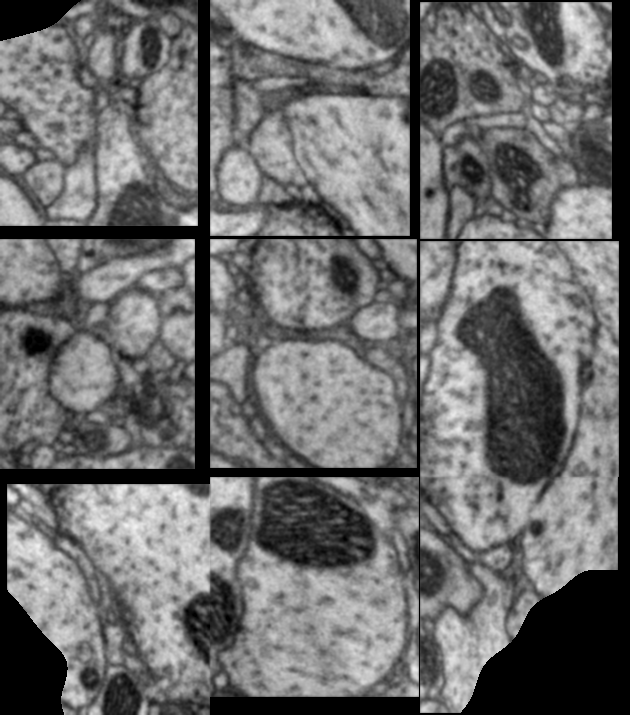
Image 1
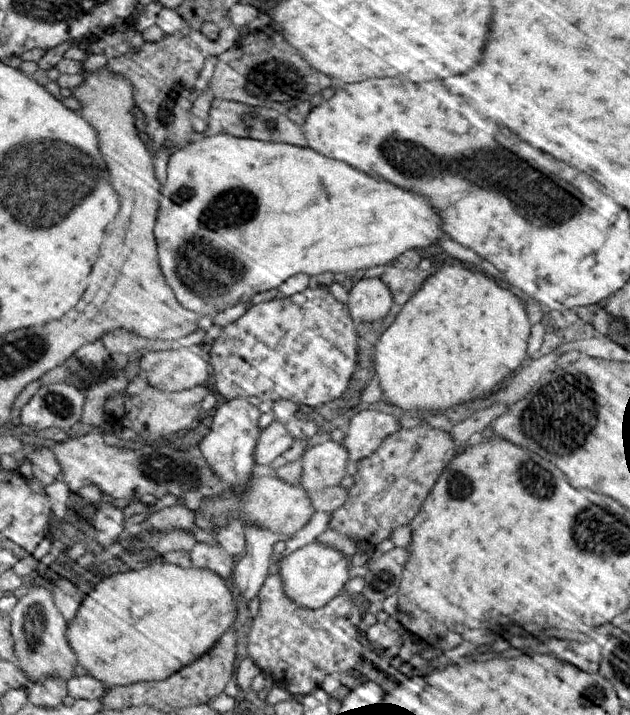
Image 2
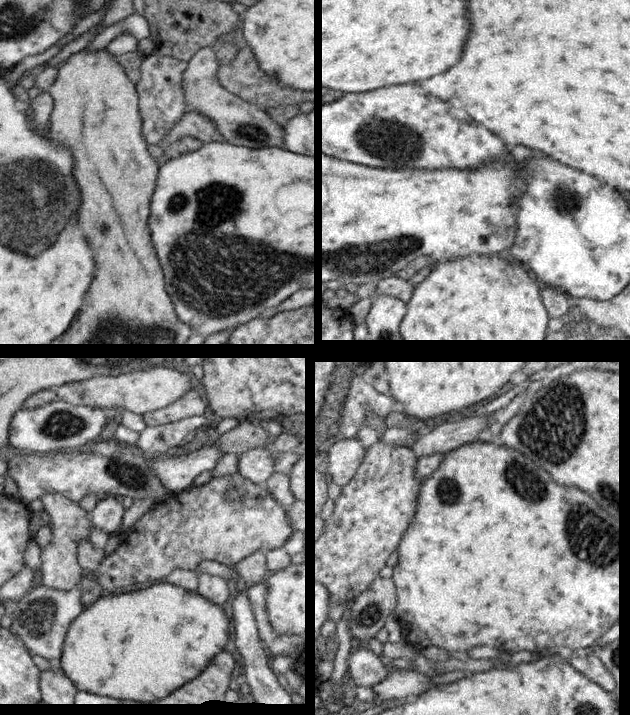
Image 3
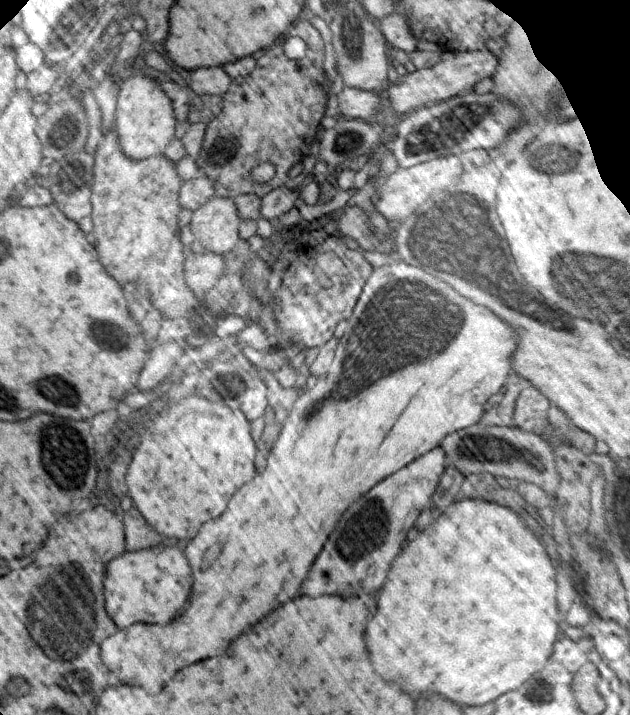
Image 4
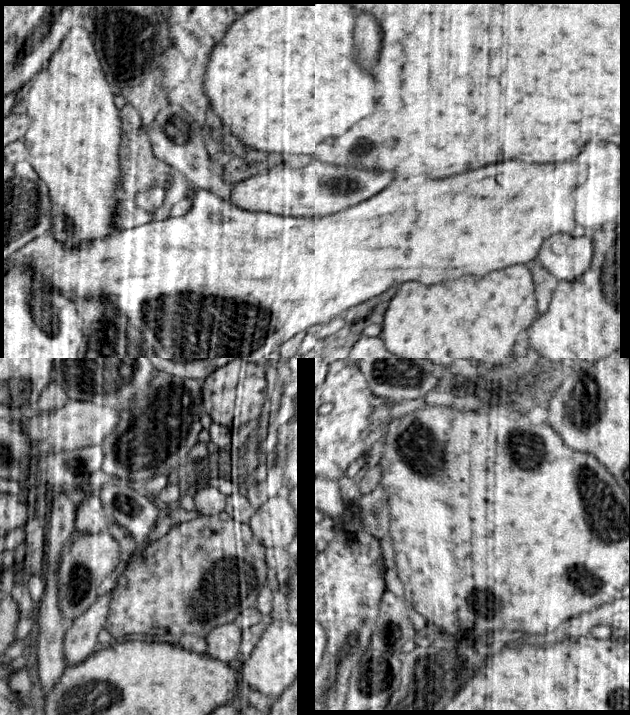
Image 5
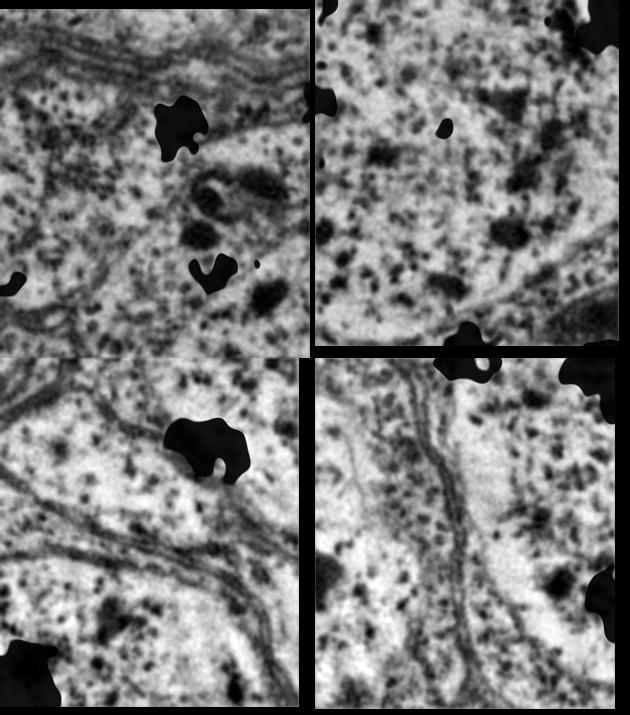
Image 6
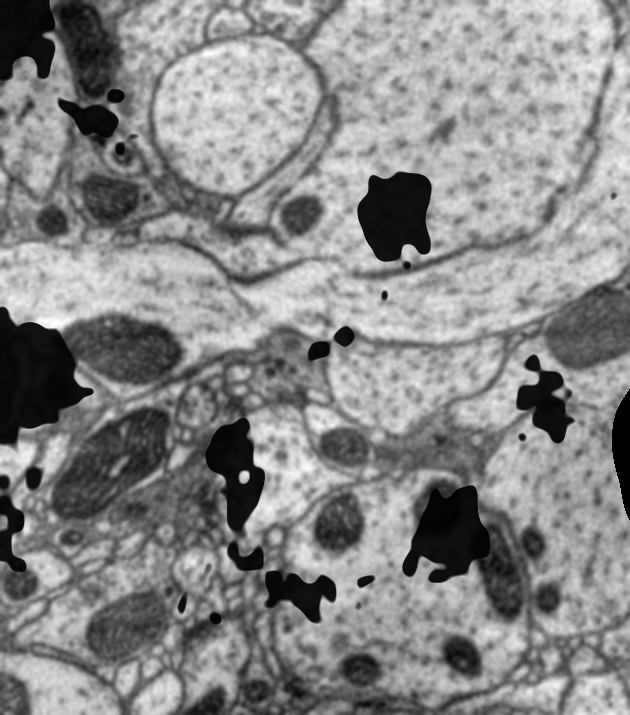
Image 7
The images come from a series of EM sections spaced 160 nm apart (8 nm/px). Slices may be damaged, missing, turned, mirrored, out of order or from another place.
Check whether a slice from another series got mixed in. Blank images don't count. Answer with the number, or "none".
6

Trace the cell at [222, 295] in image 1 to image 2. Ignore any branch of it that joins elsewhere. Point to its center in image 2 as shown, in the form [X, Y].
[272, 441]

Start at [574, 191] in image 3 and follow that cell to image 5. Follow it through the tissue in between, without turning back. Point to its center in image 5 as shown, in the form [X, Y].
[564, 258]

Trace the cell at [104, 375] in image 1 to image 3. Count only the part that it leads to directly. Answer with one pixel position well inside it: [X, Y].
[296, 595]

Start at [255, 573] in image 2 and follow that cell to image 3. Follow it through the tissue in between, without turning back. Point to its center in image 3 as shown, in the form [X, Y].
[270, 699]

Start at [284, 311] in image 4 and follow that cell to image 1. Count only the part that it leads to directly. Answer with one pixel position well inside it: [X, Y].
[311, 272]

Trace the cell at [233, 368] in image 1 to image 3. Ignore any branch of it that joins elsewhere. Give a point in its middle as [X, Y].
[346, 455]

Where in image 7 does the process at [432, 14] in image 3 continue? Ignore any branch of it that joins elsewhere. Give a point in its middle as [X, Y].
[226, 115]

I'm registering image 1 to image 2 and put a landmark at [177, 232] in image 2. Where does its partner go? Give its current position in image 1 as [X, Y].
[354, 112]

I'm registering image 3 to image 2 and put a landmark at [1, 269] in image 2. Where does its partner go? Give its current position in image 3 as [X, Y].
[4, 284]

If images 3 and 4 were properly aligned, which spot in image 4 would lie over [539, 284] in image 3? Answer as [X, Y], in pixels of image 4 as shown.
[158, 524]

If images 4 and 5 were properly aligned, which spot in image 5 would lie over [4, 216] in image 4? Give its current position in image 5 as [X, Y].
[469, 635]

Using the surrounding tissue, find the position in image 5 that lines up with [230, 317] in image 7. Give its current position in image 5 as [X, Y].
[302, 289]

